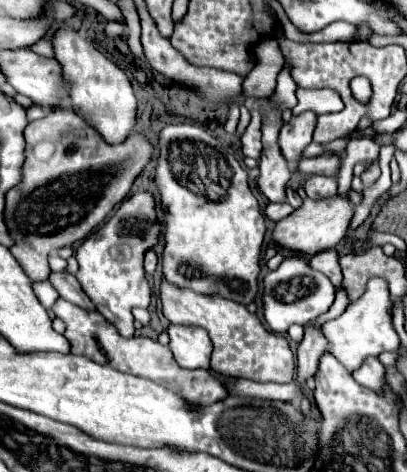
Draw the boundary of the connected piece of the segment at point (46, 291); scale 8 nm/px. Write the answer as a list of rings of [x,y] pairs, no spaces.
[[[49,281],[35,282],[32,288],[44,308],[50,308],[56,302],[56,298],[58,298],[58,292],[54,290]]]

